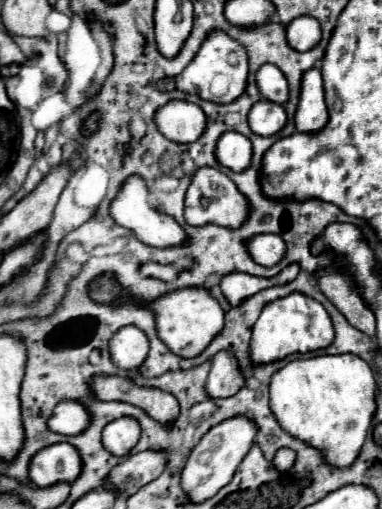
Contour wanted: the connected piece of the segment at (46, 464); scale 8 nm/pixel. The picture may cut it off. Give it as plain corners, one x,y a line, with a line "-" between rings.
52,444
38,450
30,464
28,476
36,486
50,486
50,482
74,482
82,460
70,444

